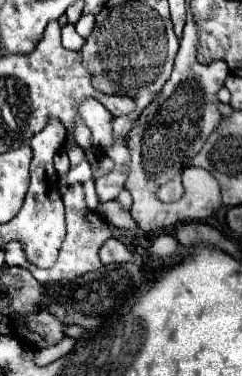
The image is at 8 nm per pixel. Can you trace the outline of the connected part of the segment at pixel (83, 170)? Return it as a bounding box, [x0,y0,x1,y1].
[67,157,91,183]

